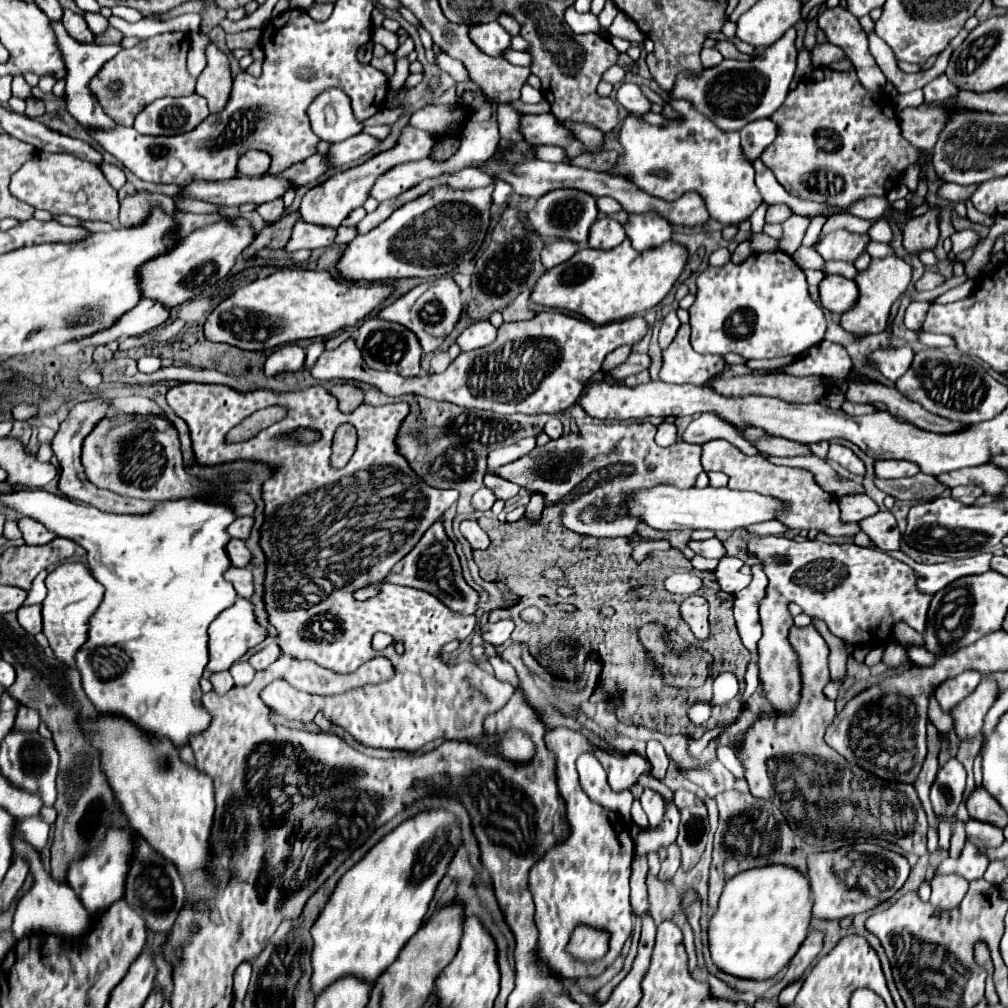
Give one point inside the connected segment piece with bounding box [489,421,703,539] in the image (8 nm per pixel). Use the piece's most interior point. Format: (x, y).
(554, 470)

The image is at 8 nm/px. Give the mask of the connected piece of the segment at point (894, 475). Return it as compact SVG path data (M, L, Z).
M875 461L875 475L883 479L899 479L899 477L911 477L919 473L919 467L915 463L907 461Z

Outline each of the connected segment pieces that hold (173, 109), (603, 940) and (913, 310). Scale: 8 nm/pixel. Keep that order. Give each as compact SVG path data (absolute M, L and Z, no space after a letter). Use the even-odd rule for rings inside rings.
M201 95L163 97L147 105L135 119L135 129L143 135L181 135L193 131L209 115Z
M577 927L575 935L571 935L571 955L577 959L601 959L607 953L609 935L603 931L591 931L591 927Z
M921 301L921 303L911 303L905 311L905 327L911 331L919 331L923 325L923 315L927 313L927 307L931 303L929 301Z

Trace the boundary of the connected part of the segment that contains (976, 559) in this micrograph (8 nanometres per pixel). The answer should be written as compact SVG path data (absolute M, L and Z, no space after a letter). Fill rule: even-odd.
M883 551L892 557L903 557L907 563L911 563L911 567L917 573L917 587L921 593L929 593L935 595L937 591L941 591L943 587L947 587L949 583L967 577L967 575L979 575L989 571L989 561L991 561L991 553L979 553L967 559L949 559L945 563L935 563L935 565L919 565L915 561L911 561L909 557L905 557L901 551Z

